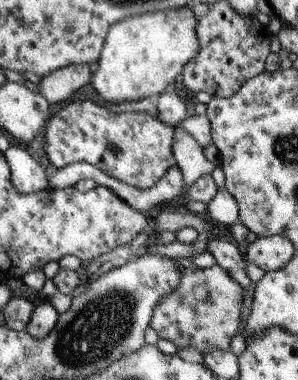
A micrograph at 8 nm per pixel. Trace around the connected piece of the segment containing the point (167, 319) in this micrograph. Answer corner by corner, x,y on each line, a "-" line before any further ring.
216,263
212,268
191,267
182,268
182,276
180,276
180,284
178,288
170,294
170,296
164,296
156,308
154,308
154,314
152,320
150,320
150,326
156,330
159,338
164,340
170,340
177,349
181,348
196,348
200,350
203,355
212,352
214,348
220,348
220,350
230,349
230,340
236,336
236,334
242,331
240,326
240,318
242,318
242,302
244,302
245,292
242,290
242,286
232,280
228,276
228,271
224,268
220,268

